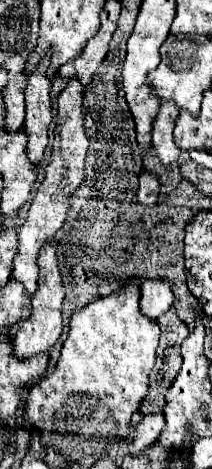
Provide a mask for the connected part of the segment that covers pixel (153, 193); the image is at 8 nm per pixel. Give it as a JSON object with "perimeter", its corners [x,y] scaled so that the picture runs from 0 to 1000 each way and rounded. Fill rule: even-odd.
{"perimeter":[[[670,367],[660,371],[660,401],[651,401],[651,431],[670,439],[726,439],[736,422],[745,422],[745,384],[726,371],[708,367]]]}

